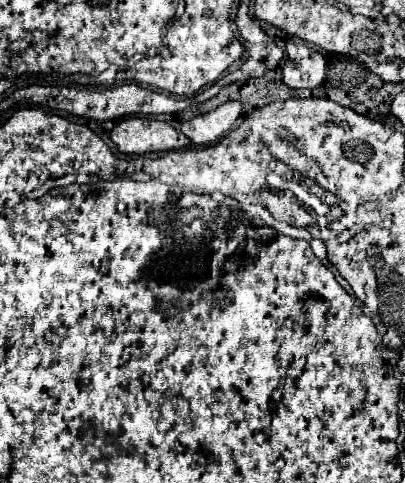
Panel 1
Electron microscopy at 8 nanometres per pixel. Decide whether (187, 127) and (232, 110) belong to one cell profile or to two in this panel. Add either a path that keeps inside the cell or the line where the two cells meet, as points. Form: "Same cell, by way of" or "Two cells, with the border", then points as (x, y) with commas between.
Same cell, by way of (192, 133)

